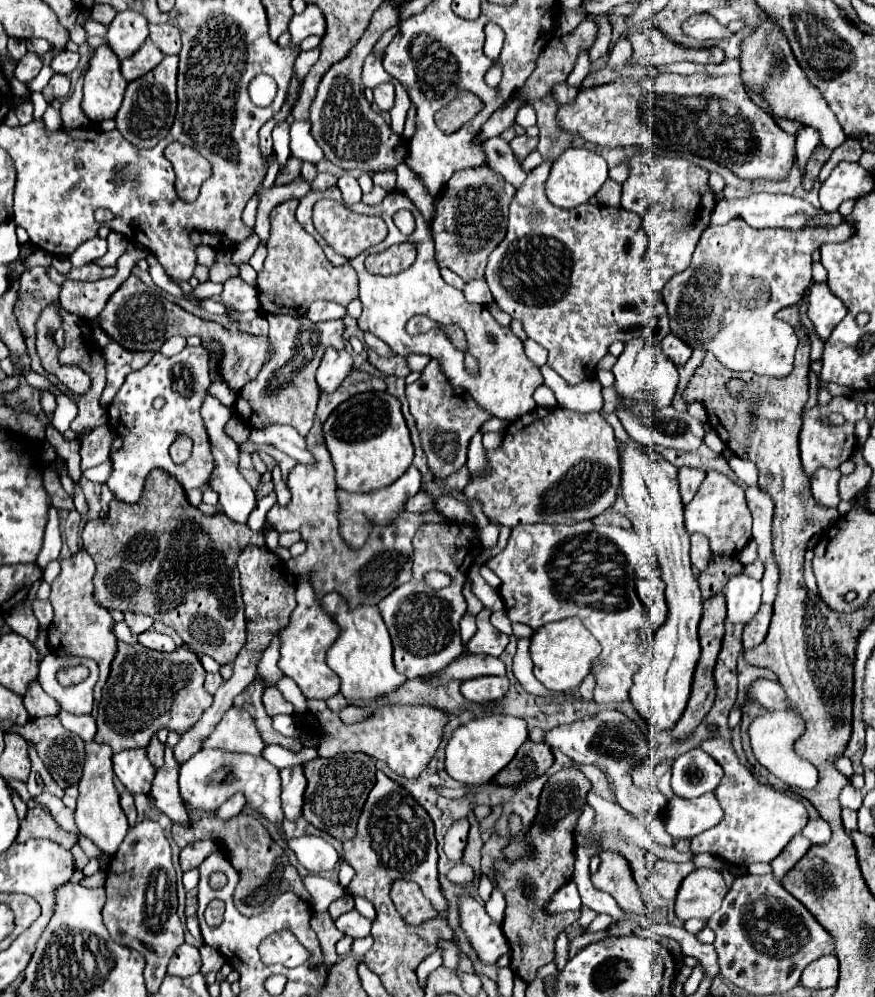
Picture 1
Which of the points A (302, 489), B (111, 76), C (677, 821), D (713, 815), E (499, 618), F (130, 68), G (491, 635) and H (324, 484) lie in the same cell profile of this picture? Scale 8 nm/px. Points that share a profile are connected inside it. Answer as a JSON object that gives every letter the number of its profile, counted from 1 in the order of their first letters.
{"A":1,"B":2,"C":3,"D":3,"E":4,"F":5,"G":6,"H":1}

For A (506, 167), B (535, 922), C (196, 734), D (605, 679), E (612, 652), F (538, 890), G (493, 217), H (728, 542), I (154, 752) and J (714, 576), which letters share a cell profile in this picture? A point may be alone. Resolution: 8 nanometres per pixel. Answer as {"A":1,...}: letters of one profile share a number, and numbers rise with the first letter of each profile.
{"A":1,"B":2,"C":3,"D":4,"E":4,"F":2,"G":5,"H":6,"I":7,"J":8}

